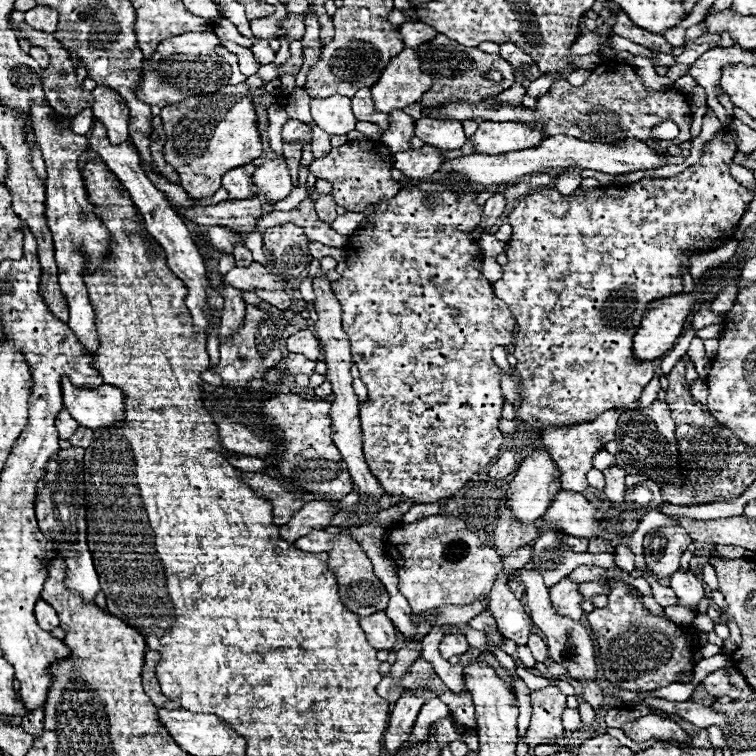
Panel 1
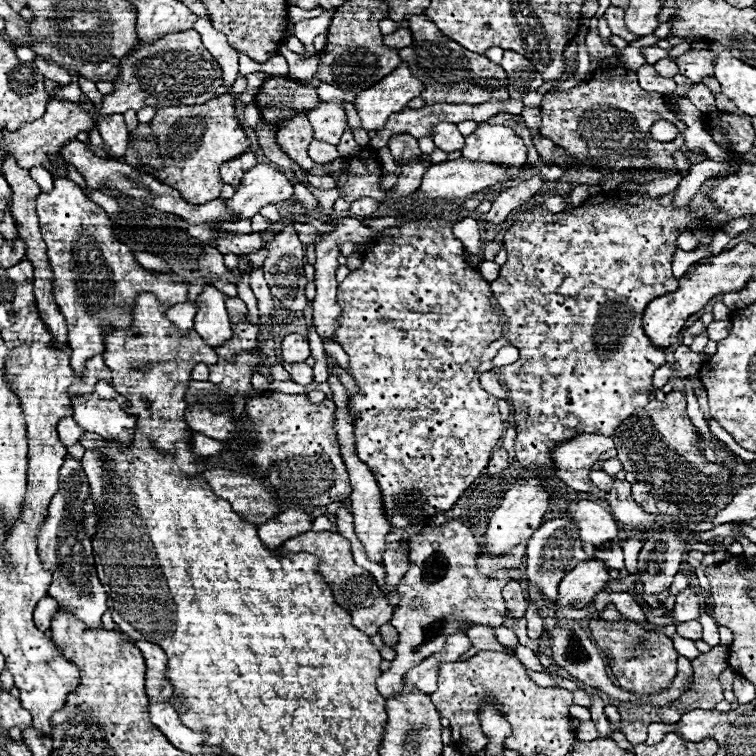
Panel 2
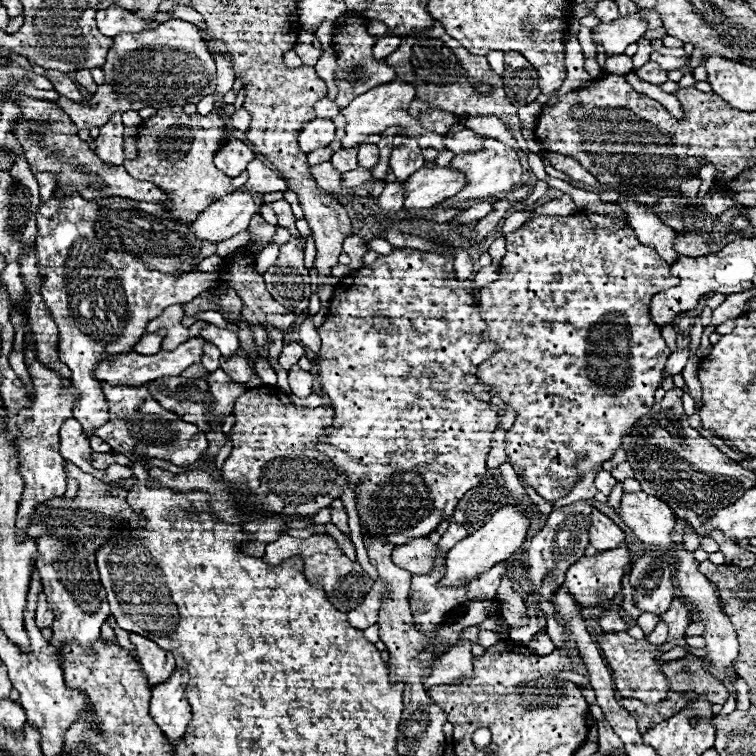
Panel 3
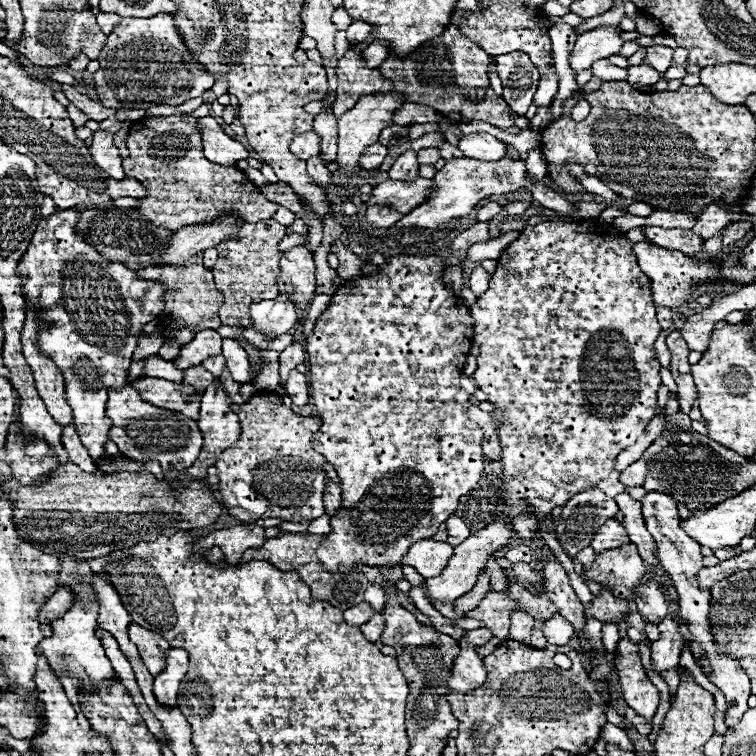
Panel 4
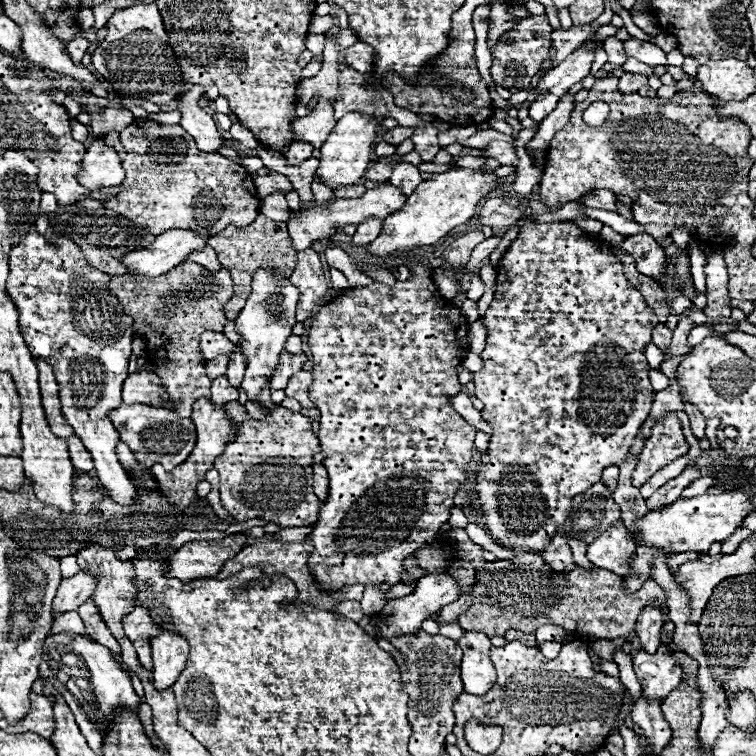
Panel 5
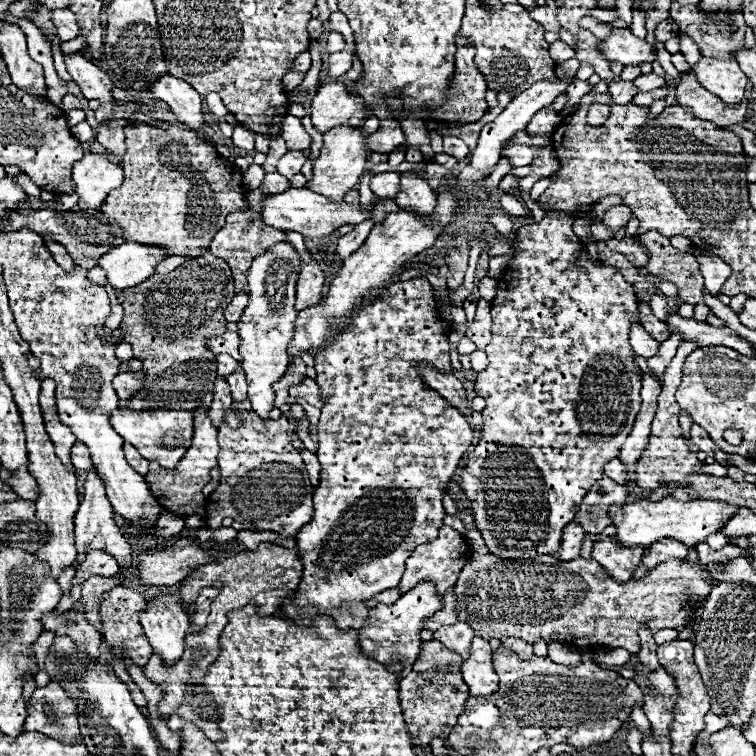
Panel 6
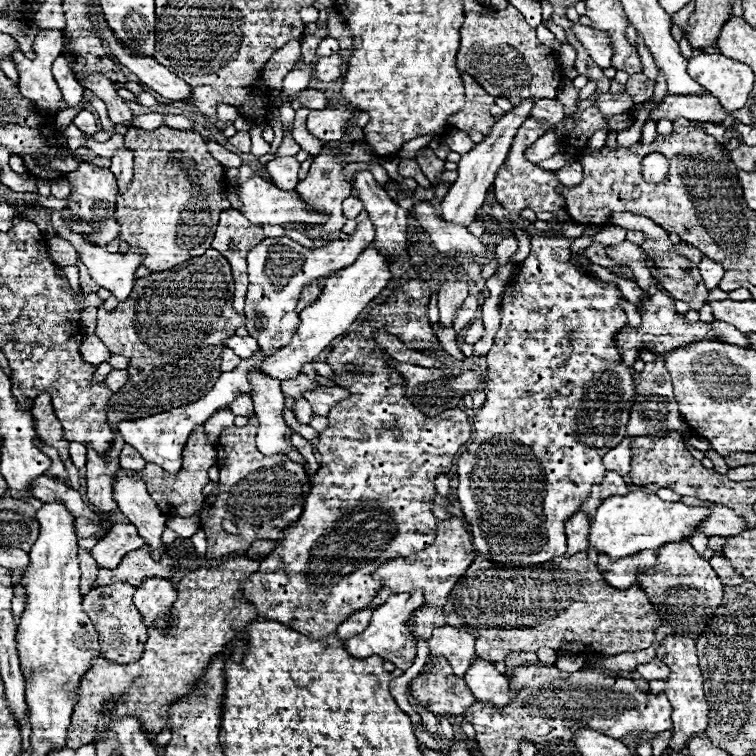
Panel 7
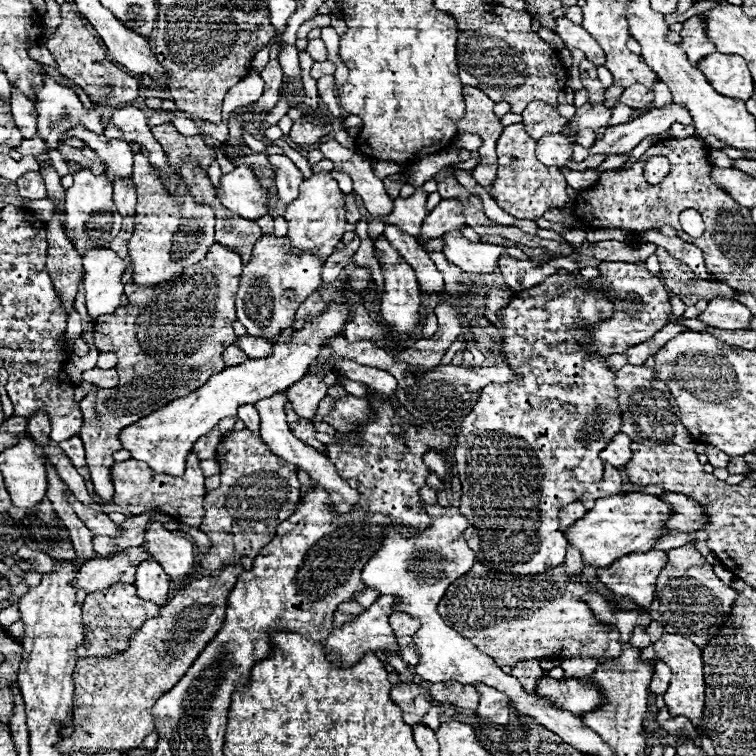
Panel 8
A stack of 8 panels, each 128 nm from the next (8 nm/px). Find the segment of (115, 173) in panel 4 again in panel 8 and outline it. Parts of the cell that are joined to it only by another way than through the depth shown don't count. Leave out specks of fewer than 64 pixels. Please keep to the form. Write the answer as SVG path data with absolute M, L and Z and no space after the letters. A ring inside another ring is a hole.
M88 168L74 172L74 184L66 190L66 234L74 240L74 248L84 256L88 248L108 248L118 236L122 216L112 202L112 184L106 176L94 176Z

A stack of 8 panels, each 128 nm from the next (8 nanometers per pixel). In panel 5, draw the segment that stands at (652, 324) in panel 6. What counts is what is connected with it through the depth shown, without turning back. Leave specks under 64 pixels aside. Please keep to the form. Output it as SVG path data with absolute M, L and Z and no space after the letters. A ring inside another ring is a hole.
M658 324L656 330L652 332L652 342L654 342L662 352L668 352L670 338L672 338L672 330L666 328L666 324Z

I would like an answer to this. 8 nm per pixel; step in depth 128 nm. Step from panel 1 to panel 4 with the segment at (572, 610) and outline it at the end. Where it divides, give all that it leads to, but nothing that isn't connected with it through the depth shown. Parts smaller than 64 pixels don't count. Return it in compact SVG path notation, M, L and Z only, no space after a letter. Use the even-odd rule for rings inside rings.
M634 544L626 548L616 548L612 552L600 552L592 564L592 568L584 568L588 580L598 584L606 584L614 596L630 598L634 588L646 574L646 566L638 556Z

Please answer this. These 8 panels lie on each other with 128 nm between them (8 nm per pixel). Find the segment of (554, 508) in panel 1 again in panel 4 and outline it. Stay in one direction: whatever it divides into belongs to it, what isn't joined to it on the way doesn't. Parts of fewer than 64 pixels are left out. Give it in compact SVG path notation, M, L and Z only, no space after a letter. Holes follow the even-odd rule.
M608 520L596 534L596 538L592 540L592 548L596 554L604 552L604 550L612 550L612 548L622 548L630 542L630 538L626 536L626 530L620 522L616 520Z

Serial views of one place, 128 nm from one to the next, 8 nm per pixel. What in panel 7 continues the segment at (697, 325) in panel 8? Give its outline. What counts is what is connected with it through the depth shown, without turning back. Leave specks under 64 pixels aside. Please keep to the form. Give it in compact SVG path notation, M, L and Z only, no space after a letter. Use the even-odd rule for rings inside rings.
M715 321L711 323L711 327L720 339L726 340L728 343L736 344L744 348L748 348L750 346L747 336L731 324Z

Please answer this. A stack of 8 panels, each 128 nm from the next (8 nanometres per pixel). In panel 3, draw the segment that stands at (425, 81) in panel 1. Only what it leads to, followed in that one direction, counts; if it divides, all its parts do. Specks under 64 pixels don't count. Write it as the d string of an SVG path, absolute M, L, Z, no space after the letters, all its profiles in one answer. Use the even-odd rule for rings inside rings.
M392 80L390 84L372 88L368 92L364 92L362 96L354 98L346 108L342 108L342 114L346 118L346 128L344 128L346 136L342 138L344 150L358 148L362 142L366 142L368 136L382 134L390 126L400 126L400 128L406 130L406 134L410 138L414 138L420 144L420 148L436 148L438 152L446 152L446 148L444 148L444 136L424 130L420 126L420 122L414 116L408 114L408 104L414 100L414 96L416 96L416 90L412 88L412 84L404 84L402 80Z

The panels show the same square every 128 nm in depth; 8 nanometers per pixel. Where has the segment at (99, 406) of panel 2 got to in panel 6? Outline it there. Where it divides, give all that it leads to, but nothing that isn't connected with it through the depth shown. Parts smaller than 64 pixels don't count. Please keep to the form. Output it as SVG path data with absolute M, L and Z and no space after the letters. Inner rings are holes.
M116 408L110 414L110 424L114 430L124 438L124 442L130 442L136 446L136 450L146 460L156 460L162 468L176 468L176 464L182 460L192 440L192 410L146 410L146 412L134 412Z

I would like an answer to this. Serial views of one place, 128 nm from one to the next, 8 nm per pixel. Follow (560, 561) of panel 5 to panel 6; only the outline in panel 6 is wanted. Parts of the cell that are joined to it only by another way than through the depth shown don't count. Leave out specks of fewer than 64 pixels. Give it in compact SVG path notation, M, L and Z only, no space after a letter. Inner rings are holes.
M572 522L564 528L562 532L562 546L560 550L554 554L558 560L572 560L572 558L578 558L580 556L580 550L582 550L582 540L584 540L584 530L580 528L580 524Z

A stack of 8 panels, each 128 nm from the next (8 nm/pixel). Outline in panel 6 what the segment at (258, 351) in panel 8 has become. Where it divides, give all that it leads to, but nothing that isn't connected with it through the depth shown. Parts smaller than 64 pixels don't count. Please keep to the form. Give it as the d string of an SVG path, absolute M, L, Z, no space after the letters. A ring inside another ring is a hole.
M224 332L222 336L214 336L208 340L208 348L214 352L214 354L230 354L234 360L242 360L240 356L240 336L236 332Z

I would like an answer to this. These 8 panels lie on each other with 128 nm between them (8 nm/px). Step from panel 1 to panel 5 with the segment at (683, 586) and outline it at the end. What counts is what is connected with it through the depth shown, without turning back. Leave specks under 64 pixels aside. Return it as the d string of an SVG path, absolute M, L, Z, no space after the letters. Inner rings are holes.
M660 646L656 650L656 654L638 652L632 658L632 664L634 664L634 672L644 688L644 696L648 700L662 702L680 684L682 672L676 666L676 660L670 658L668 646Z

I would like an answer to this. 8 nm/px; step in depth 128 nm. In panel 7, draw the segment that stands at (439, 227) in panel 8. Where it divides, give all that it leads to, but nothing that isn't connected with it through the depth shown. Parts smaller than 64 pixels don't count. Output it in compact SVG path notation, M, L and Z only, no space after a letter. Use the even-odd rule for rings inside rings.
M524 100L518 108L512 108L512 110L504 112L504 118L500 118L500 120L494 124L492 132L490 132L480 144L476 144L468 154L462 156L462 160L458 162L458 180L450 186L448 194L446 194L444 200L440 202L440 218L442 218L442 220L446 220L446 222L450 222L450 224L460 224L460 226L470 226L470 224L474 222L476 212L478 212L478 208L484 204L486 192L488 192L488 188L492 186L498 168L504 164L504 160L506 160L506 156L508 156L508 150L510 150L512 138L516 136L516 130L518 130L520 124L530 116L532 104L534 104L534 102Z

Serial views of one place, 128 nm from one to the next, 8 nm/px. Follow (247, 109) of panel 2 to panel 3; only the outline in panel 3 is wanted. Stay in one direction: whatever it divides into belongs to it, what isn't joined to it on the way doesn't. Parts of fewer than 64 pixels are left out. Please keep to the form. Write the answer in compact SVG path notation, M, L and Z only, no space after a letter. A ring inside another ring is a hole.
M244 108L236 110L236 112L232 114L232 126L234 126L236 130L240 130L240 132L246 132L248 126L250 126L250 114L248 114Z

